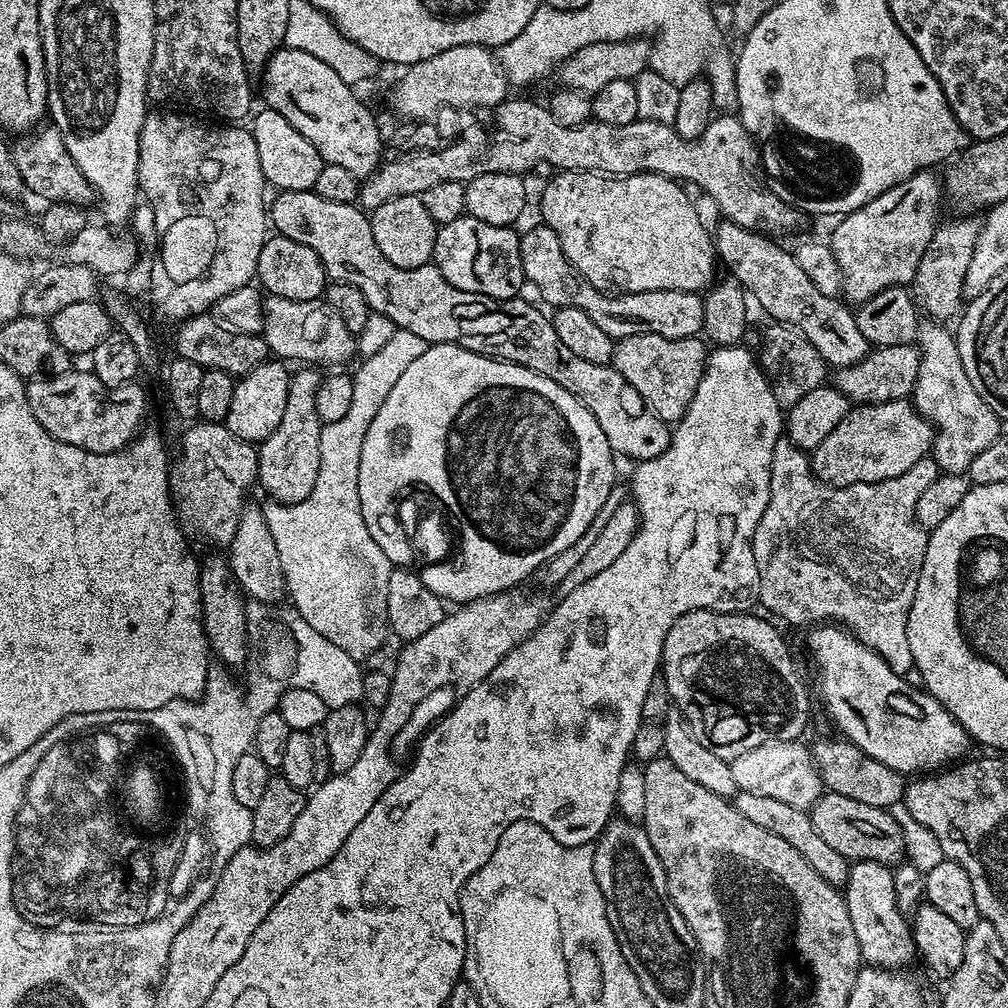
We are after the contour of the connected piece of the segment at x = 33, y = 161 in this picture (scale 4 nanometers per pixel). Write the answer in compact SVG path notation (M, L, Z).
M54 126L41 130L21 135L12 144L12 153L18 164L19 173L22 174L25 189L47 203L87 207L88 203L92 200L95 201L95 188L82 174L81 168L74 162L73 156L66 150L63 133Z

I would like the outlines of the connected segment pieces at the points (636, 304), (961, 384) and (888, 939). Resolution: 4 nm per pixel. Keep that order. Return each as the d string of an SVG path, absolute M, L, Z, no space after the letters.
M540 222L537 228L520 237L522 264L529 285L540 291L540 296L557 309L576 305L586 312L606 334L613 338L633 336L639 332L656 332L666 338L686 338L703 329L703 299L694 292L626 292L609 294L585 281L572 267L562 250L562 242L554 230Z
M932 318L925 319L920 325L918 333L920 369L916 384L912 387L910 400L918 411L932 423L934 435L930 455L936 461L941 473L960 472L960 474L964 474L967 473L970 462L974 462L974 458L978 458L978 454L982 454L982 450L986 450L986 446L993 444L1002 435L1002 428L1000 428L1002 421L994 414L994 410L988 405L986 398L982 398L982 394L978 394L978 390L974 390L974 382L970 382L970 378L966 378L966 366L962 366L962 358L958 354L955 335L951 331L947 332L944 327L943 323Z
M857 860L848 869L848 882L843 885L842 895L850 914L850 926L854 926L854 938L858 938L861 961L868 966L904 970L911 960L917 959L916 943L909 919L898 906L892 874L889 865Z

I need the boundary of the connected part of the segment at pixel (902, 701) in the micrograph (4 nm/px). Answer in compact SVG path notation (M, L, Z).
M824 622L819 626L813 627L809 632L812 633L808 636L808 652L816 659L816 676L820 679L820 696L824 699L824 708L828 711L829 718L844 731L841 732L843 739L847 740L849 744L858 746L870 758L882 762L882 766L890 766L890 770L894 770L901 774L909 774L908 772L916 772L912 774L932 774L937 770L943 770L957 763L961 758L969 755L968 744L970 745L970 737L967 730L961 726L961 724L958 723L956 719L954 719L954 717L927 692L927 690L910 686L909 682L904 680L901 673L890 670L888 663L886 663L873 648L868 648L864 644L861 644L847 628L837 626L832 622Z

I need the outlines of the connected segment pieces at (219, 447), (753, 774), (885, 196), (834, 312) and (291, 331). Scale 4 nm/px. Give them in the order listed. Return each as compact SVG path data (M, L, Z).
M196 422L185 428L188 429L180 444L180 461L170 468L170 491L177 517L191 535L193 532L212 544L227 546L238 530L248 487L258 480L257 449L233 434L224 422Z
M775 740L772 744L754 746L754 750L746 750L746 754L738 754L738 758L730 762L737 789L750 794L766 794L766 798L778 798L778 802L787 802L790 806L805 810L811 809L812 804L825 791L825 787L820 772L812 761L811 751L802 745L800 740Z
M932 170L915 172L910 178L898 182L898 186L866 202L866 206L849 212L835 221L836 229L832 232L830 247L840 267L843 295L853 305L859 306L864 301L874 298L874 294L887 288L908 286L915 281L918 262L922 262L922 254L930 238L936 233L936 215L940 212L940 204L942 208L942 180L934 173Z
M727 218L721 221L714 228L719 263L729 268L727 271L731 277L736 278L747 295L753 301L756 299L773 316L773 321L789 325L804 335L833 369L845 368L868 355L870 341L858 326L855 311L843 299L822 294L806 270L798 266L791 251L787 252L782 245L772 241L775 239L759 231L738 226Z
M269 295L264 300L264 330L262 333L268 344L269 353L283 358L285 361L304 360L305 365L321 366L320 364L336 364L332 366L344 366L344 363L353 355L357 355L357 337L338 318L338 310L331 308L323 299L319 300L291 300L281 296Z

